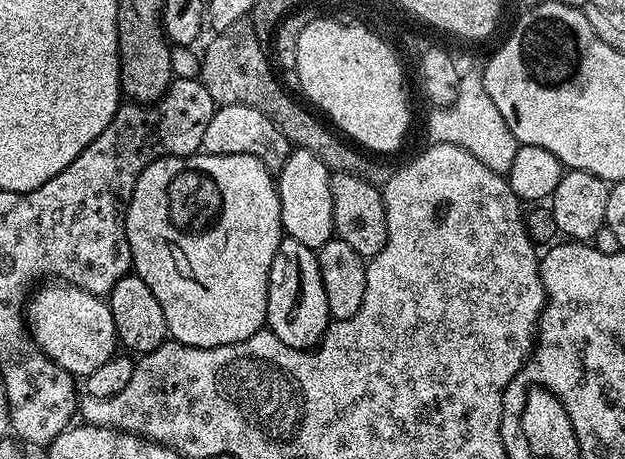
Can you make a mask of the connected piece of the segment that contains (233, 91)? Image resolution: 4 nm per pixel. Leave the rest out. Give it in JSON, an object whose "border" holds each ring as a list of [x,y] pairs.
{"border":[[[246,19],[233,22],[233,26],[229,26],[224,32],[212,35],[212,40],[203,52],[197,76],[206,90],[209,90],[213,102],[217,106],[253,106],[253,110],[261,110],[261,114],[265,114],[265,118],[269,118],[269,122],[273,122],[273,126],[277,126],[277,130],[281,130],[281,134],[285,134],[285,138],[295,148],[304,148],[317,154],[317,158],[321,158],[321,162],[325,162],[325,166],[332,172],[354,172],[365,182],[382,185],[389,175],[389,168],[378,164],[375,161],[378,159],[361,154],[358,147],[352,146],[342,135],[332,131],[315,112],[311,111],[308,116],[303,116],[303,112],[299,112],[299,108],[295,108],[295,104],[291,104],[291,100],[287,100],[287,96],[283,96],[283,92],[275,88],[276,80],[271,80],[271,77],[277,72],[267,61],[264,41],[258,40],[255,46],[243,46],[245,36],[254,32],[250,19]]]}

